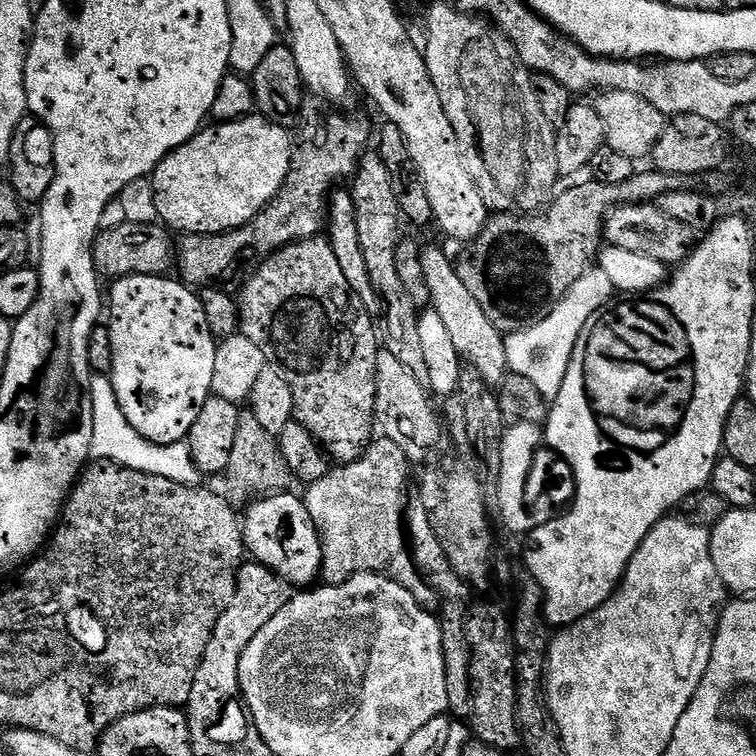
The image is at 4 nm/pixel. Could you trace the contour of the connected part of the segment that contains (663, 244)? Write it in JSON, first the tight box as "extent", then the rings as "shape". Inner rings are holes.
{"extent":[602,203,698,266],"shape":[[[655,203],[621,204],[604,217],[602,233],[609,245],[622,250],[635,250],[637,254],[647,254],[658,258],[665,266],[679,266],[688,259],[698,243],[698,234],[690,226],[670,218]]]}

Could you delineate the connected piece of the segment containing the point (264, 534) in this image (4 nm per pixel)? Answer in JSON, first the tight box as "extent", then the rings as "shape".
{"extent":[242,494,324,586],"shape":[[[273,494],[249,503],[252,505],[248,508],[248,517],[245,515],[242,520],[243,544],[247,555],[249,557],[253,556],[252,560],[255,561],[255,563],[260,564],[263,568],[269,568],[271,572],[277,572],[283,580],[288,581],[289,585],[296,586],[296,584],[304,584],[300,586],[308,586],[313,583],[311,580],[314,579],[316,575],[321,575],[324,567],[324,545],[320,539],[320,531],[316,529],[316,520],[313,517],[312,509],[308,507],[307,503],[305,503],[301,497],[299,500],[298,497],[292,495],[293,494]]]}

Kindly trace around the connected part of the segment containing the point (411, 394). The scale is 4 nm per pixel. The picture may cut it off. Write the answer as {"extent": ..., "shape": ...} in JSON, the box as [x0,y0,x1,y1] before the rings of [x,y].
{"extent":[376,350,445,465],"shape":[[[387,350],[379,353],[376,402],[376,422],[379,431],[384,431],[385,441],[402,446],[404,456],[416,464],[421,463],[420,465],[425,463],[423,460],[427,458],[428,451],[438,447],[440,439],[444,436],[445,425],[442,423],[441,413],[440,416],[436,413],[431,399],[433,400],[433,397],[429,389],[420,384],[418,378],[414,378],[414,374],[410,374],[410,370],[406,370],[406,366],[402,366],[398,358],[394,358],[394,354]]]}

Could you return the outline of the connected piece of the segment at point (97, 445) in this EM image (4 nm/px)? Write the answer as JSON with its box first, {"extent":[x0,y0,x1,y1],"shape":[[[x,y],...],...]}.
{"extent":[90,375,202,485],"shape":[[[93,375],[90,398],[94,414],[94,438],[90,442],[93,461],[113,460],[115,464],[121,464],[130,470],[170,478],[170,482],[195,485],[201,483],[202,474],[197,470],[196,463],[192,460],[192,451],[186,442],[155,444],[142,438],[142,434],[138,434],[138,430],[134,430],[134,426],[130,426],[130,422],[126,422],[126,414],[122,414],[122,406],[118,406],[114,386],[107,375]]]}

